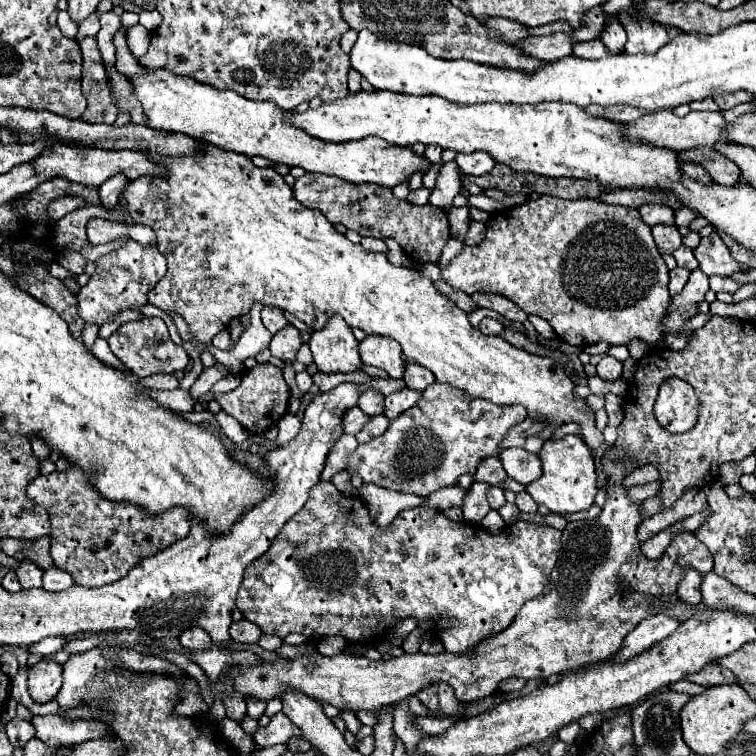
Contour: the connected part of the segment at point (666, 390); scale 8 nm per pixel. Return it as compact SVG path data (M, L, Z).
M668 379L662 383L654 413L658 423L670 433L684 433L696 425L700 403L694 389L682 379Z

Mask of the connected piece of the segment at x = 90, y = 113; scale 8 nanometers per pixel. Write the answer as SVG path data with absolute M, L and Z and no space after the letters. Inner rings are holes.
M84 37L78 41L78 45L84 57L82 93L88 101L88 107L80 119L88 123L112 125L116 121L116 105L108 91L106 69L104 69L104 61L96 45L96 37Z

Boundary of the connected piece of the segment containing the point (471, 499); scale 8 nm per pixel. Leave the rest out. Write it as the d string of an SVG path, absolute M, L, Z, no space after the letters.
M472 483L472 487L468 489L468 495L464 499L462 511L464 511L464 519L468 523L480 525L480 521L484 519L484 515L488 513L488 501L486 501L486 493L488 493L490 485L488 483Z

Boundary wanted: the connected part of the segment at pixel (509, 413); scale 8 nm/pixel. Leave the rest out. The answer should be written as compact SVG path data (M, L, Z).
M432 383L424 389L422 399L416 407L402 413L398 419L390 421L388 431L382 437L374 437L372 441L358 445L358 449L348 459L348 473L360 473L366 483L376 483L380 487L414 493L426 497L442 487L456 485L458 477L464 473L474 475L478 463L484 457L498 457L498 443L506 437L508 429L524 421L528 413L520 409L520 405L492 405L488 401L468 401L468 393L460 393L460 389L444 383Z

